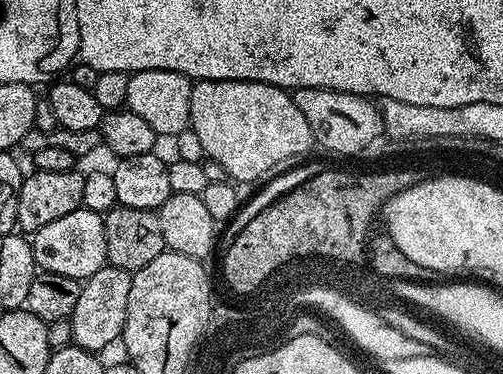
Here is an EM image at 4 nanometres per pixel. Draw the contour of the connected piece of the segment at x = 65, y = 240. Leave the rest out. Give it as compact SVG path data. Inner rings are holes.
M83 208L68 212L68 216L60 216L60 220L52 220L52 224L44 224L44 228L33 231L35 267L48 274L79 280L91 278L96 272L100 272L100 268L107 265L102 219L103 215Z

